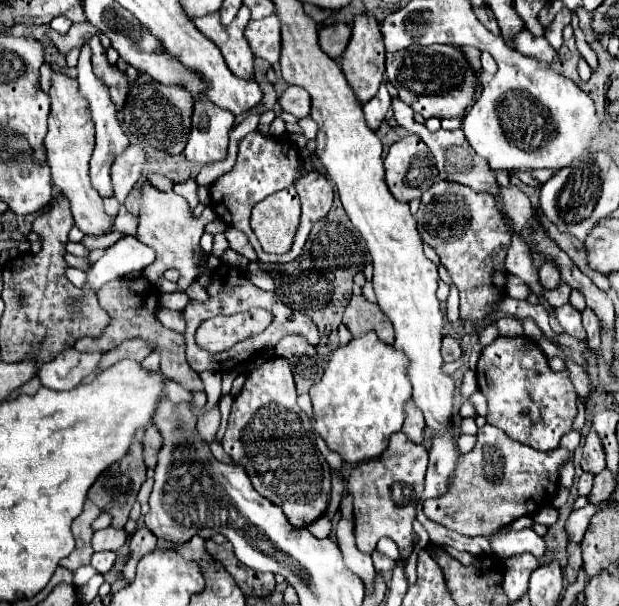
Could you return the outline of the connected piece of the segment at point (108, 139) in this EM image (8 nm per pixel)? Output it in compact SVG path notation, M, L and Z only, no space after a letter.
M88 41L84 43L82 51L80 51L80 59L78 59L78 83L80 83L80 93L88 99L90 103L90 113L92 119L96 123L96 147L90 159L90 181L92 187L100 193L100 197L112 197L112 185L110 185L110 165L112 159L122 153L128 147L128 137L122 133L120 123L118 123L118 111L110 99L108 89L104 87L104 83L92 73L92 63L90 63L90 45Z

